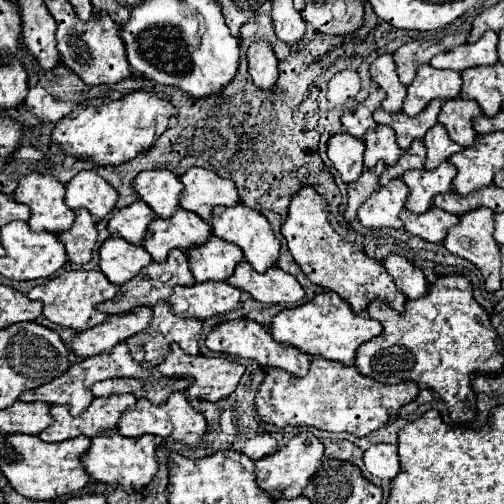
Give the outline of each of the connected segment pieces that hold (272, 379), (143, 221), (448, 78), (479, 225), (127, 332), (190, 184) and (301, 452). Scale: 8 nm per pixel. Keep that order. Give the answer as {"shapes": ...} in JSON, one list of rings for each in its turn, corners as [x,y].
{"shapes":[[[[312,357],[310,371],[304,377],[294,377],[282,369],[268,367],[266,377],[256,393],[256,413],[264,423],[286,427],[302,425],[322,431],[346,431],[364,437],[390,421],[394,413],[418,395],[418,385],[402,381],[398,385],[382,385],[358,373],[356,367]]],[[[134,201],[132,205],[118,209],[108,221],[108,231],[118,233],[128,243],[142,243],[150,221],[154,219],[154,211],[144,201]]],[[[420,65],[414,81],[408,85],[402,111],[408,117],[418,115],[432,99],[456,99],[460,97],[462,77],[452,69],[434,69],[432,65]]],[[[476,207],[476,209],[470,209],[468,213],[460,215],[458,225],[448,229],[448,235],[442,241],[442,245],[450,253],[474,263],[480,269],[484,283],[486,283],[486,291],[492,293],[492,291],[500,289],[500,247],[496,245],[496,241],[492,237],[492,211],[488,207]]],[[[140,307],[124,315],[108,315],[108,319],[102,325],[96,325],[88,331],[78,331],[72,337],[72,351],[76,357],[82,359],[110,351],[116,343],[146,329],[150,319],[152,319],[150,307]]],[[[192,167],[180,177],[184,189],[180,197],[180,207],[200,215],[204,221],[212,219],[212,209],[216,205],[236,205],[238,191],[232,179],[222,179],[214,171]]],[[[302,431],[294,435],[286,445],[278,447],[276,453],[256,461],[256,483],[262,491],[266,491],[274,499],[294,499],[302,495],[308,485],[312,473],[320,467],[320,459],[324,455],[324,445],[310,431]]]]}

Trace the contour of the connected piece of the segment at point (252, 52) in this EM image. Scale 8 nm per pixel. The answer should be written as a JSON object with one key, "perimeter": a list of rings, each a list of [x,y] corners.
{"perimeter":[[[254,41],[248,47],[248,73],[260,89],[272,89],[278,79],[278,59],[268,41]]]}

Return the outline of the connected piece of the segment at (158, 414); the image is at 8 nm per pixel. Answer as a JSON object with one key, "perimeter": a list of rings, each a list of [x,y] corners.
{"perimeter":[[[172,393],[164,403],[160,405],[152,405],[146,399],[138,399],[134,407],[126,409],[118,421],[118,431],[126,437],[140,437],[146,433],[152,433],[156,437],[174,437],[178,441],[184,441],[186,445],[190,445],[190,449],[196,449],[200,445],[200,441],[204,439],[206,433],[206,419],[202,413],[194,411],[192,405],[188,403],[184,393]]]}

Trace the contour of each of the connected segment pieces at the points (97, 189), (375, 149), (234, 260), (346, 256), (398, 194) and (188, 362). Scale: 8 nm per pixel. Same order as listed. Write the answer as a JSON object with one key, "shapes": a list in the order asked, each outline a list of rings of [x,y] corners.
{"shapes":[[[[80,171],[68,185],[66,185],[66,205],[76,211],[80,207],[88,209],[92,213],[94,219],[102,219],[106,217],[116,203],[116,191],[112,189],[112,185],[108,185],[96,171]]],[[[378,125],[376,129],[368,131],[364,135],[366,153],[364,153],[364,165],[366,169],[372,169],[376,161],[384,161],[386,165],[394,165],[400,157],[400,147],[396,145],[396,137],[390,127]]],[[[210,235],[206,243],[188,249],[190,271],[196,281],[226,281],[242,259],[244,253],[238,245],[226,243],[214,235]]],[[[302,187],[298,193],[292,195],[286,221],[282,223],[282,235],[288,243],[294,261],[300,265],[300,269],[312,283],[330,289],[338,293],[344,301],[348,301],[354,313],[362,313],[372,299],[382,299],[392,309],[404,311],[406,297],[394,285],[392,275],[378,259],[372,259],[366,253],[358,251],[354,243],[344,241],[332,229],[332,225],[326,219],[326,207],[326,201],[316,193],[314,187]]],[[[394,179],[388,185],[376,189],[372,197],[368,197],[358,209],[360,223],[372,229],[378,229],[378,227],[402,229],[402,221],[398,215],[404,209],[408,193],[410,191],[402,179]]],[[[172,343],[170,353],[164,357],[164,361],[158,365],[158,371],[164,377],[192,377],[192,385],[188,389],[188,397],[192,399],[204,399],[204,401],[220,401],[228,397],[240,383],[240,377],[244,375],[246,367],[240,363],[234,363],[228,357],[204,357],[204,355],[188,355],[180,349],[180,345]]]]}

